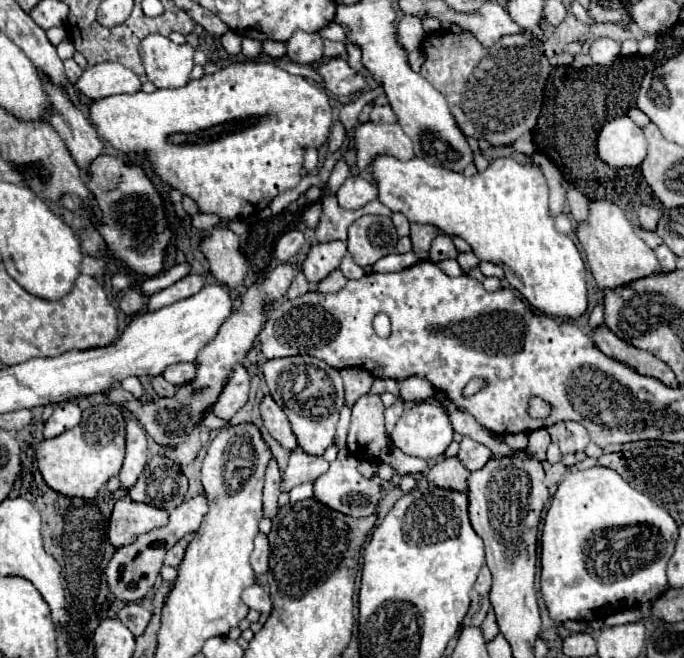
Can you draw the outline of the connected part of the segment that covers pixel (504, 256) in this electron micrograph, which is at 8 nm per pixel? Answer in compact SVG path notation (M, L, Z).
M378 155L370 161L366 169L356 171L356 175L368 181L376 181L378 201L382 201L392 211L404 213L410 223L432 223L440 231L448 235L458 235L468 241L480 261L498 263L504 269L508 283L518 289L534 309L558 319L578 319L586 313L588 295L584 261L574 241L554 229L554 217L548 211L548 185L536 165L520 165L512 157L500 157L490 163L484 173L464 177L462 173L428 165L420 157L400 161L392 155Z

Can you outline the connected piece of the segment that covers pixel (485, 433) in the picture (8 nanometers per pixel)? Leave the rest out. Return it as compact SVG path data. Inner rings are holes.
M434 393L434 397L440 399L440 401L444 403L444 407L450 411L450 421L452 421L456 433L472 437L474 441L490 447L490 449L492 449L494 453L498 453L498 455L514 455L514 453L516 453L516 449L510 449L506 443L498 443L498 441L490 435L490 431L488 431L486 427L482 427L482 425L480 425L472 415L468 415L466 411L462 413L462 411L460 411L452 401L448 401L442 393Z

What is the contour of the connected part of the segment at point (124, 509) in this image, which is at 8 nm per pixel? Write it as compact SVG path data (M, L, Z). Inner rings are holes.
M130 497L116 501L108 521L108 539L114 547L130 545L138 535L168 523L168 513L146 503L134 503Z

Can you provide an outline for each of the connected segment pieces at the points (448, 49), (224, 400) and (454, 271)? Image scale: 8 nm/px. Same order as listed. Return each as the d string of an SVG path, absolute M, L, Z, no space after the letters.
M436 31L422 41L424 63L420 75L434 85L450 105L452 115L466 137L488 139L492 145L508 145L532 131L542 109L550 63L540 45L526 33L500 37L496 45L484 47L472 33Z
M242 365L234 369L234 373L228 377L216 405L212 405L212 411L216 417L230 419L236 415L240 407L246 405L248 401L248 389L250 389L250 375Z
M444 259L444 261L438 263L438 267L440 267L446 275L450 275L450 277L458 277L458 275L464 273L464 271L460 269L460 265L458 265L456 259Z

